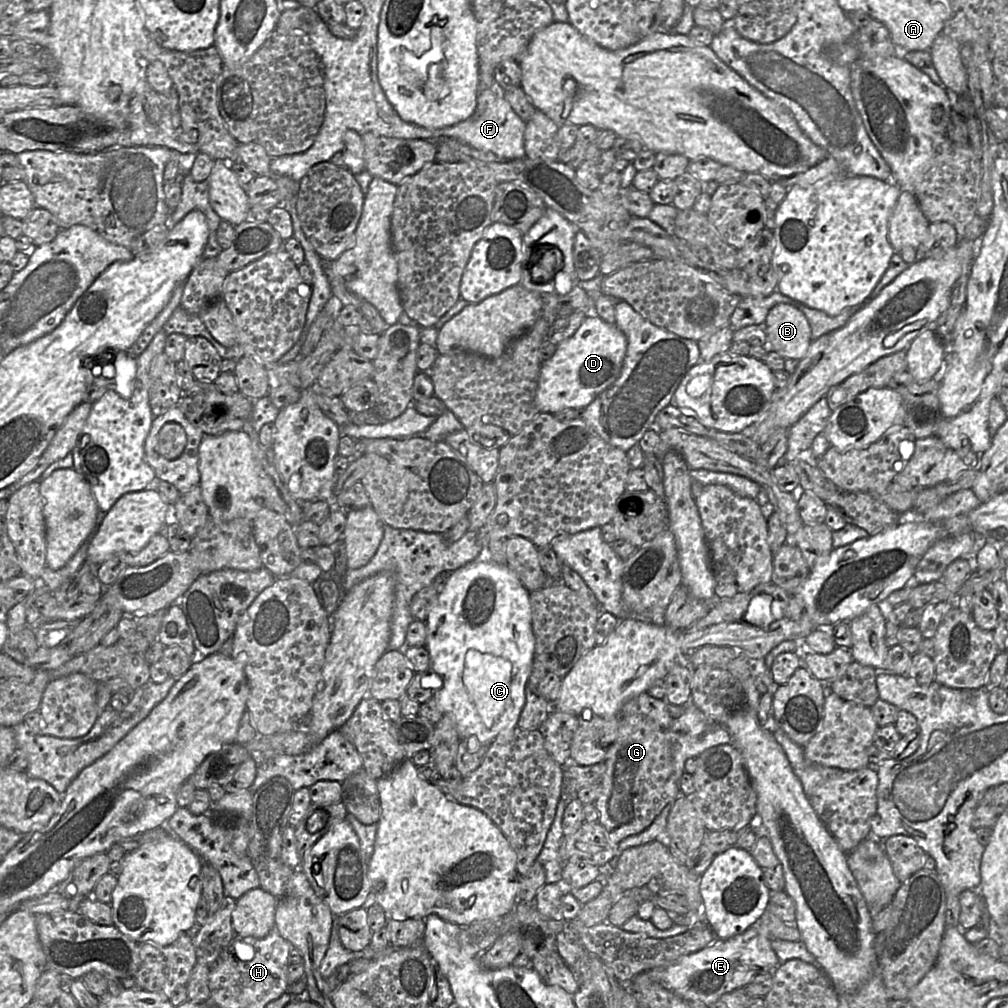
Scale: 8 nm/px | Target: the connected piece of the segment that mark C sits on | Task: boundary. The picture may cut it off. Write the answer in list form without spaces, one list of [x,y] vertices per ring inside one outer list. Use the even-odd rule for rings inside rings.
[[[475,560],[451,573],[444,586],[440,589],[438,600],[428,614],[425,623],[427,626],[426,648],[431,658],[430,670],[442,679],[442,686],[436,691],[432,699],[436,701],[443,715],[449,716],[453,720],[459,740],[465,740],[474,736],[482,745],[508,742],[517,726],[525,704],[525,688],[532,672],[532,664],[535,657],[535,637],[532,630],[530,592],[523,586],[517,574],[507,564],[499,565],[490,561]]]

